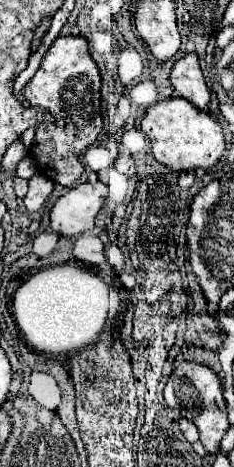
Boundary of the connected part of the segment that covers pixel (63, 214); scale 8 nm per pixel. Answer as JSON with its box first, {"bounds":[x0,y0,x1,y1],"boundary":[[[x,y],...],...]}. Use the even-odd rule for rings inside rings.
{"bounds":[51,181,107,237],"boundary":[[[97,181],[95,185],[81,183],[77,187],[73,187],[63,197],[59,197],[59,201],[53,205],[53,209],[51,209],[51,229],[59,235],[65,235],[65,237],[77,237],[85,231],[91,231],[95,215],[99,213],[105,199],[107,199],[107,185],[103,181]]]}

